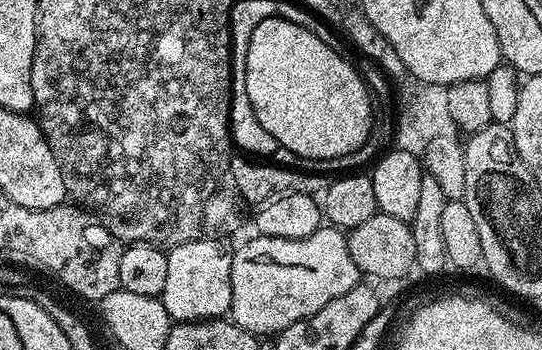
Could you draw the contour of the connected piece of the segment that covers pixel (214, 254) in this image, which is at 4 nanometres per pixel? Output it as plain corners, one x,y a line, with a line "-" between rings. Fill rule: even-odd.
220,239
196,240
183,242
167,252
167,282
163,286
159,299
167,310
170,321
196,322
199,320
216,320
229,316
231,306
231,262
233,252
225,249

